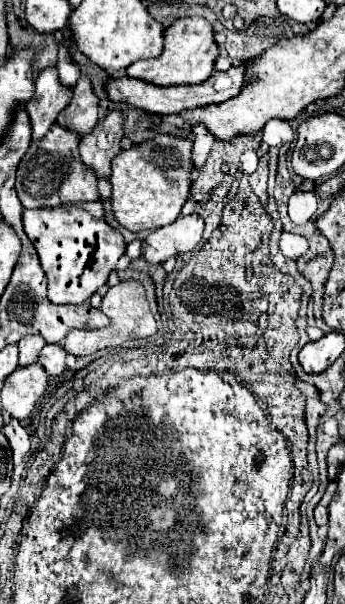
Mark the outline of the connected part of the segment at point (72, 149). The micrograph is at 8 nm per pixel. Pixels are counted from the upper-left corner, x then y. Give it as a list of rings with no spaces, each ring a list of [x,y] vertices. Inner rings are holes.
[[[53,123],[49,133],[41,141],[33,141],[17,167],[17,195],[25,209],[37,207],[57,207],[61,203],[77,203],[77,201],[99,201],[97,175],[91,167],[87,167],[79,157],[79,141],[77,133],[71,129]]]

